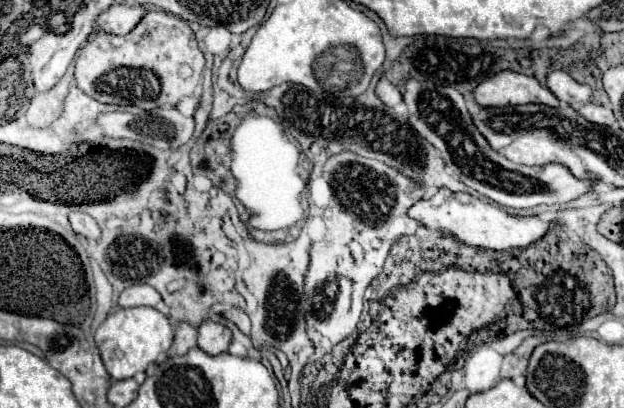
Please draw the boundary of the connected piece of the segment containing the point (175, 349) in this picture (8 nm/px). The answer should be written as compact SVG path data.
M179 323L177 331L175 331L175 339L173 339L173 345L169 347L167 355L173 357L173 355L185 355L189 349L197 347L197 329L191 325L191 323Z

